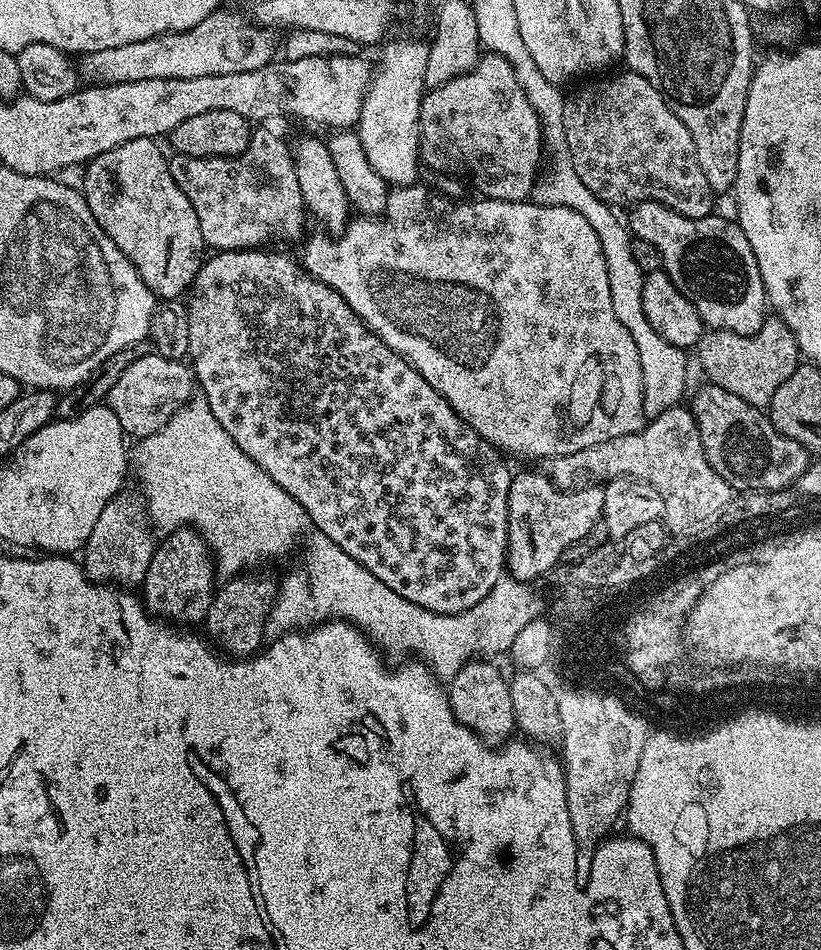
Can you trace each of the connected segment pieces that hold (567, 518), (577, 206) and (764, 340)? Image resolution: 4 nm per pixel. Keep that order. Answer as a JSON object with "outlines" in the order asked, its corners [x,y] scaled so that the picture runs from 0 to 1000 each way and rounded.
{"outlines":[[[[630,496],[621,507],[619,517],[619,583],[616,598],[625,611],[653,613],[657,606],[670,603],[683,593],[687,580],[709,566],[719,562],[724,549],[728,549],[736,541],[736,515],[731,512],[698,514],[688,516],[677,513],[661,496]]],[[[682,164],[672,173],[672,182],[663,194],[664,212],[698,219],[719,238],[724,238],[724,246],[733,255],[733,263],[738,267],[738,280],[745,298],[745,317],[748,331],[753,339],[758,339],[772,356],[777,364],[777,375],[782,381],[782,406],[784,407],[784,432],[790,439],[800,438],[814,429],[822,429],[829,424],[833,417],[833,403],[838,400],[838,379],[834,367],[821,364],[806,356],[792,343],[787,331],[782,326],[782,297],[787,287],[780,283],[770,266],[771,249],[766,241],[755,237],[747,220],[731,211],[717,198],[711,195],[709,187],[702,181],[700,172],[687,164]]],[[[949,335],[932,336],[931,342],[918,352],[899,352],[898,349],[883,349],[881,347],[862,347],[853,355],[850,372],[853,371],[853,383],[866,403],[889,411],[889,415],[899,415],[910,425],[934,427],[943,419],[943,411],[967,394],[967,389],[977,382],[977,372],[967,352],[955,342]]]]}

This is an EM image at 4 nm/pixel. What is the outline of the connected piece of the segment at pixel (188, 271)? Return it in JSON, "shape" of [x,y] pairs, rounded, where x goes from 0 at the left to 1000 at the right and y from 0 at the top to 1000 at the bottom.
{"shape":[[[174,143],[158,149],[149,149],[112,165],[101,178],[100,205],[119,238],[124,238],[141,261],[149,263],[173,298],[185,306],[186,312],[202,317],[223,313],[233,304],[234,294],[241,288],[246,277],[244,264],[250,264],[251,258],[241,238],[241,229],[236,225],[236,217],[231,217],[227,204],[222,204],[217,192],[212,192],[210,181],[205,178],[205,168],[195,161],[190,152],[194,151],[189,146]]]}

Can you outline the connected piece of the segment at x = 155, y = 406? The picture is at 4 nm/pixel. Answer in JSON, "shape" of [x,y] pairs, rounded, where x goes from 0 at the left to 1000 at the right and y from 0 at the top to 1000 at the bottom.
{"shape":[[[181,373],[171,375],[162,383],[156,383],[146,392],[146,397],[132,408],[129,428],[153,457],[167,455],[174,461],[194,453],[206,435],[219,433],[230,424],[229,416],[236,408],[236,392],[228,382],[203,379],[200,375]]]}

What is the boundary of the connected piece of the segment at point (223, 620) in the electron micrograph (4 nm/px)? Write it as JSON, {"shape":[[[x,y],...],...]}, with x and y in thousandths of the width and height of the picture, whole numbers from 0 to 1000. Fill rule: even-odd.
{"shape":[[[289,604],[276,609],[273,613],[275,615],[269,614],[264,618],[253,648],[247,656],[247,660],[253,661],[252,673],[269,683],[273,681],[272,685],[283,693],[301,693],[318,685],[323,677],[322,660],[329,657],[339,626],[339,615],[335,609],[331,612],[326,606],[302,605],[307,604]]]}

